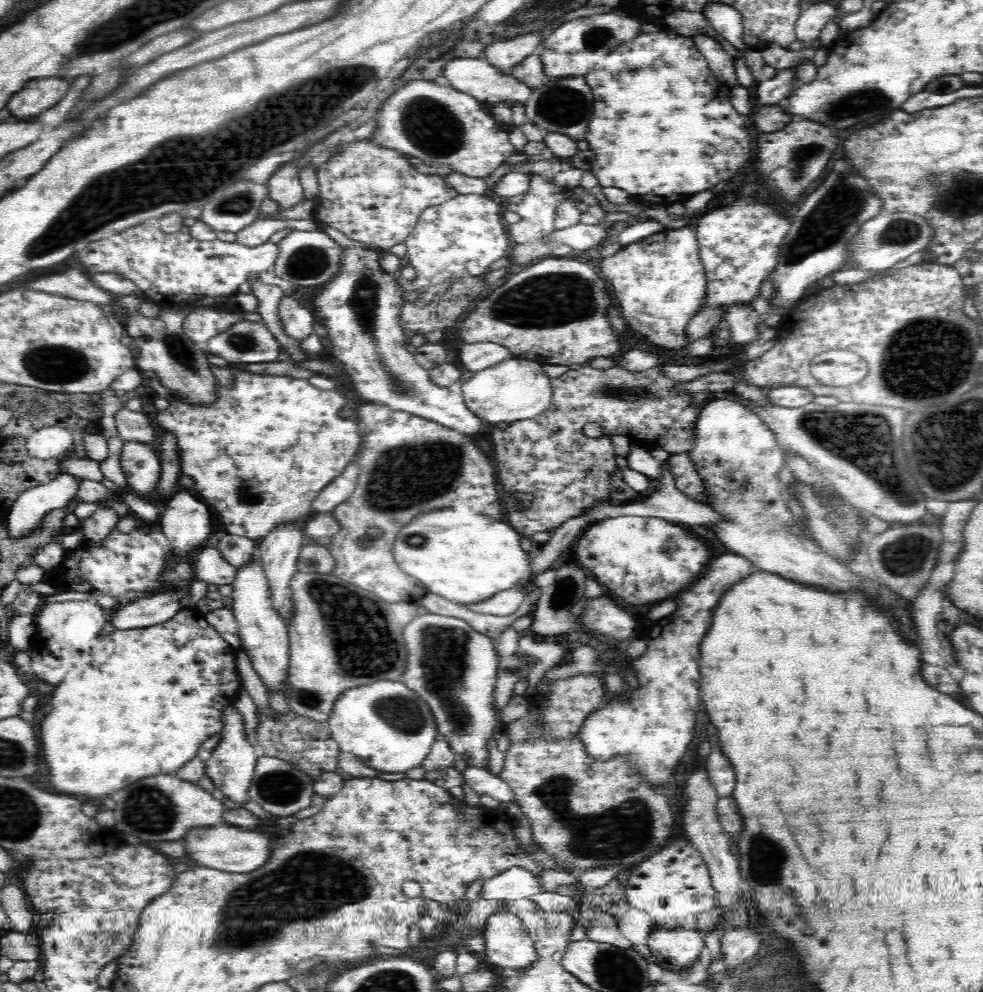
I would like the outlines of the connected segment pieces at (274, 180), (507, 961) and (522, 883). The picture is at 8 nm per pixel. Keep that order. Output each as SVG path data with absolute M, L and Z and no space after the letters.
M286 162L268 180L269 198L278 202L280 213L305 200L296 162Z
M502 906L482 927L488 960L506 971L527 969L538 958L534 941L525 931L522 919Z
M511 866L492 878L486 879L480 888L481 899L500 901L528 898L545 892L539 876L522 868Z

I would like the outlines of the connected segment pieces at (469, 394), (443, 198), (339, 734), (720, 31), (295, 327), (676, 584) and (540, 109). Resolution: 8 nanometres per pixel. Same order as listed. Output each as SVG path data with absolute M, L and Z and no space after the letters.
M512 357L490 368L474 373L467 381L462 381L463 399L468 408L479 416L483 422L516 422L536 420L548 410L552 402L553 391L550 380L545 377L542 365L532 360Z
M362 138L362 140L354 140L340 145L343 148L343 151L341 153L334 154L334 156L329 158L328 162L323 162L318 167L318 170L316 171L320 187L320 195L318 196L318 200L316 200L316 212L314 214L314 219L316 223L321 224L322 226L330 226L337 231L344 233L344 235L348 236L348 238L365 244L366 247L372 247L374 249L378 249L378 251L387 253L389 248L392 248L395 244L405 242L408 236L410 236L410 234L414 231L414 228L418 223L418 220L420 220L420 216L424 210L455 198L458 196L458 191L450 188L450 185L446 185L446 183L444 183L444 176L421 174L421 172L416 171L414 166L412 166L409 162L412 157L408 154L398 153L398 151L394 151L390 148L384 148L383 145L370 144L370 142L371 140L369 140L369 138Z
M377 680L351 688L338 696L327 721L341 752L359 756L380 773L406 773L421 767L439 733L426 702L402 680Z
M706 3L702 13L717 34L728 40L735 48L741 52L748 48L743 41L742 15L736 8L722 3Z
M284 297L279 304L279 315L284 330L297 341L308 338L313 333L314 312L296 302L294 298Z
M618 516L590 524L576 544L576 558L580 567L586 568L590 577L604 584L614 596L620 596L623 603L646 604L672 598L674 594L688 588L700 578L706 564L710 562L708 546L676 524L668 524L662 518L640 518L640 516Z
M569 76L551 78L546 84L535 88L532 96L524 103L526 121L535 124L543 134L558 132L570 136L575 141L585 140L590 112L594 110L594 94L585 78Z

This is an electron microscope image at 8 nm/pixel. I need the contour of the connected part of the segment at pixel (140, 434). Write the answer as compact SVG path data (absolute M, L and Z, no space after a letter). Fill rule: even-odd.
M124 406L115 413L119 437L124 441L150 443L154 440L154 428L142 411L134 411Z

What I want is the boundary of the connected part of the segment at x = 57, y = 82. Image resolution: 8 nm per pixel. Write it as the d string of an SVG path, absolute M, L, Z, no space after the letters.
M42 77L31 80L12 96L8 110L16 118L34 118L40 112L58 104L71 87L71 82L60 77Z

